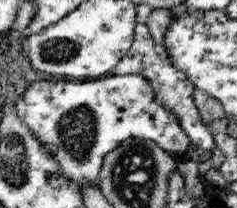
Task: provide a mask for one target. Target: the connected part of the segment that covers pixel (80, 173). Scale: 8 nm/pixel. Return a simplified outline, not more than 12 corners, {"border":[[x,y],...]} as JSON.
{"border":[[136,73],[34,81],[25,123],[80,188],[130,137],[206,154]]}

